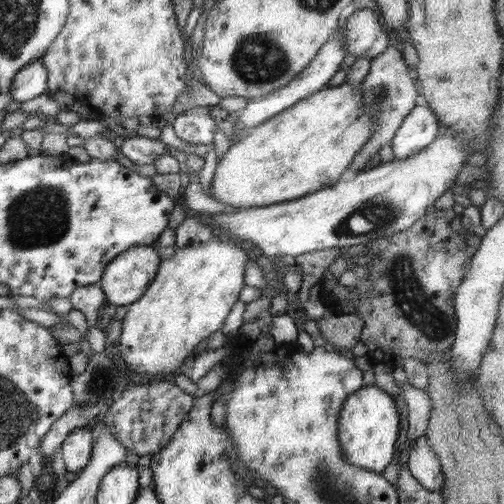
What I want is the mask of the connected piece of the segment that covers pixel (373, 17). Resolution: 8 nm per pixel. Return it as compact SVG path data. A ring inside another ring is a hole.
M358 10L346 18L344 24L344 43L346 54L357 54L356 58L370 57L370 60L382 54L389 46L388 34L381 16L375 10Z

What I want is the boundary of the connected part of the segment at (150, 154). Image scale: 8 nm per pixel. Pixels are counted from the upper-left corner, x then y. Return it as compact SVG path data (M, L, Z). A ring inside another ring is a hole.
M137 135L126 138L119 150L122 157L126 157L134 164L153 164L156 156L168 153L168 144L160 138L152 139Z

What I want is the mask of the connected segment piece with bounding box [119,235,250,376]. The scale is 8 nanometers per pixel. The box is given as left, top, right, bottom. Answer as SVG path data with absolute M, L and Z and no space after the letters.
M214 235L211 242L205 244L176 248L176 254L164 259L155 281L143 298L128 305L128 312L121 320L119 350L126 367L135 374L148 376L164 376L176 372L176 368L180 368L180 364L192 354L190 350L194 350L194 346L198 346L202 340L206 341L212 332L222 328L226 316L230 314L230 308L244 288L244 272L248 260L248 252L224 235Z

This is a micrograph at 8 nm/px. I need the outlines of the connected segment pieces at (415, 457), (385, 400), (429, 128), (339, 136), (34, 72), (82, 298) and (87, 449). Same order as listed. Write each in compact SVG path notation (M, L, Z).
M420 436L416 440L411 440L408 451L409 458L406 464L411 469L412 476L415 476L419 484L431 493L441 493L445 486L444 473L436 454L428 444L428 438Z
M376 384L364 385L359 391L348 395L348 404L340 412L340 444L344 444L344 456L348 463L379 474L394 460L394 448L400 432L398 408L394 398L386 391L378 390Z
M425 103L417 104L392 137L394 158L406 160L423 151L439 135L439 118Z
M350 83L335 87L326 86L266 122L248 129L247 136L232 145L216 166L210 190L219 207L268 207L311 195L336 184L352 164L354 156L362 150L362 146L372 138L376 130L376 121L370 113L366 113L368 109L362 103L364 95L358 90L358 85Z
M38 59L34 63L21 67L20 72L14 78L14 85L11 87L13 102L26 102L47 92L48 69Z
M100 284L90 285L87 287L76 288L74 294L69 296L72 306L80 310L86 317L87 331L86 335L96 327L99 312L108 304L104 291Z
M90 424L74 429L61 446L66 470L77 473L81 471L89 463L93 446Z

